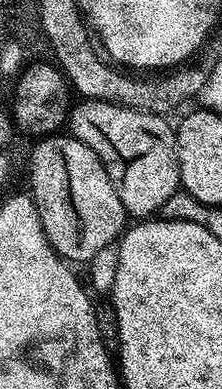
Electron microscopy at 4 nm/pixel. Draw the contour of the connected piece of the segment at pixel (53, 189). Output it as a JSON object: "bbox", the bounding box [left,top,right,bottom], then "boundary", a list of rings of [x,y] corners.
{"bbox":[28,133,126,265],"boundary":[[[53,133],[37,143],[40,144],[33,149],[32,156],[28,159],[28,183],[32,186],[30,194],[36,212],[40,214],[44,235],[61,260],[87,265],[92,262],[98,249],[115,244],[125,230],[126,212],[122,201],[118,201],[116,186],[110,181],[100,158],[82,141],[73,139],[71,134]]]}

